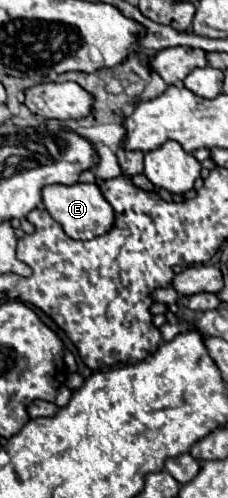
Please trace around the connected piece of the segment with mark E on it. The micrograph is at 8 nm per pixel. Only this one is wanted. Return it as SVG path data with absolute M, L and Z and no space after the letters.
M50 184L42 188L42 204L48 210L48 214L64 228L64 232L74 240L90 240L104 232L108 232L114 226L114 210L102 196L100 188L96 184Z

